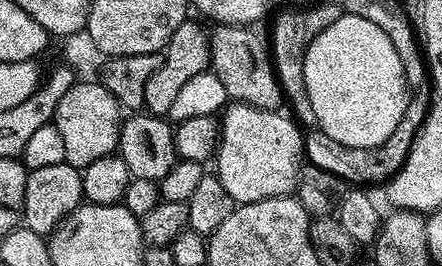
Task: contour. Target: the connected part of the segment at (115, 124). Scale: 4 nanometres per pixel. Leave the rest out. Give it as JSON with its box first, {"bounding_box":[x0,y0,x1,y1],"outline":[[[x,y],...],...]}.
{"bounding_box":[53,81,122,171],"outline":[[[74,81],[73,86],[67,88],[63,100],[59,100],[59,108],[53,117],[59,133],[63,135],[65,162],[74,166],[76,170],[82,171],[94,160],[114,153],[121,135],[122,121],[122,106],[117,103],[115,96],[111,96],[111,92],[107,92],[107,88],[101,86],[100,81]]]}

